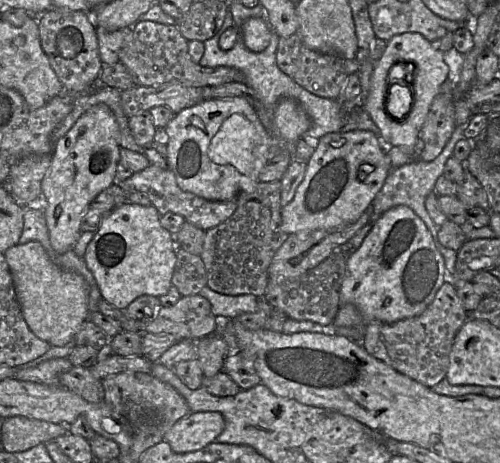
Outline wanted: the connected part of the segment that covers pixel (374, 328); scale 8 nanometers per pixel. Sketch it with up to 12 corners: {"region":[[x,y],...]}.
{"region":[[445,282],[419,316],[368,322],[362,345],[431,388],[468,312]]}

